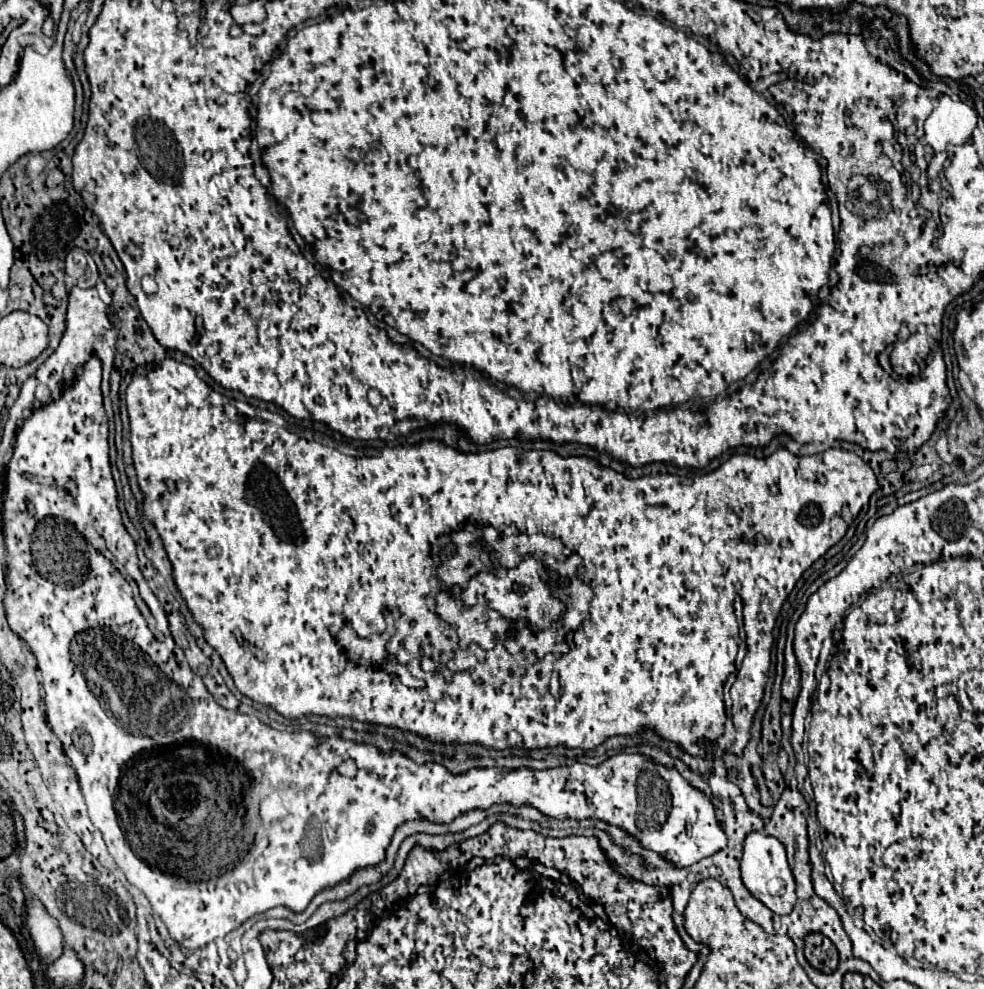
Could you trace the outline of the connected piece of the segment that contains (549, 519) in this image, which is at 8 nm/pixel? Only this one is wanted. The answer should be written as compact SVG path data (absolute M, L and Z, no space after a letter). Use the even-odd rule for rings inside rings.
M166 358L166 360L164 360L164 362L160 362L160 364L158 364L158 366L154 366L154 368L152 368L152 370L150 370L150 372L148 372L148 370L146 370L146 372L144 372L144 374L142 374L142 372L140 372L140 374L134 374L134 378L132 378L132 382L130 382L130 386L128 386L128 390L126 390L126 404L128 404L128 414L130 414L130 442L131 442L131 446L132 446L132 458L133 458L133 466L134 466L134 468L136 468L136 474L138 474L138 484L140 484L140 488L142 488L142 492L144 492L144 494L146 494L146 502L144 502L144 510L146 510L146 516L148 516L148 518L150 518L150 520L152 520L152 522L154 522L154 526L156 526L156 528L158 528L158 532L160 532L160 536L162 536L162 542L164 542L164 548L166 548L166 552L168 552L168 558L170 558L170 562L172 562L172 568L174 568L174 580L176 580L176 584L178 584L178 590L180 590L180 594L182 594L182 596L184 596L184 600L186 600L186 604L188 604L188 608L190 608L190 612L192 612L192 614L194 614L194 618L196 618L196 622L198 622L198 624L200 624L200 626L202 626L202 628L204 628L204 638L206 638L206 642L208 642L208 644L210 644L210 646L212 646L212 648L214 648L214 650L216 650L216 652L218 652L218 654L220 654L220 658L222 658L222 660L224 660L224 664L226 664L226 668L228 668L228 672L230 672L230 676L232 676L232 678L234 678L234 684L236 684L236 686L238 686L238 690L240 690L240 692L242 692L242 694L244 694L244 696L248 696L248 698L252 698L252 700L254 700L254 702L260 702L260 704L266 704L266 706L270 706L270 708L274 708L274 710L276 710L276 712L278 712L278 714L282 714L282 716L286 716L286 718L298 718L298 716L304 716L304 714L320 714L320 716L332 716L332 718L336 718L336 716L348 716L348 718L354 718L354 720L360 720L360 722L372 722L372 724L384 724L384 726L396 726L396 728L400 728L400 730L408 730L408 732L416 732L416 734L420 734L420 736L428 736L428 738L430 738L430 740L434 740L434 742L460 742L460 744L472 744L472 742L478 742L478 744L482 744L482 746L486 746L486 748L500 748L500 750L502 750L502 748L526 748L526 750L532 750L532 748L544 748L544 746L558 746L558 744L562 744L562 746L570 746L570 748L582 748L582 750L592 750L592 748L596 748L596 746L598 746L598 744L602 744L602 742L604 742L604 740L606 740L606 738L610 738L610 736L614 736L614 734L636 734L636 732L642 732L642 730L644 730L644 728L650 728L650 730L654 730L654 732L658 732L658 734L660 734L660 736L662 736L662 738L666 738L666 740L670 740L670 742L676 742L676 744L678 744L678 746L680 746L680 748L682 748L682 750L686 750L686 752L688 752L688 754L692 754L692 756L704 756L704 754L706 754L706 750L704 750L704 748L702 748L702 744L704 744L704 742L716 742L716 738L720 738L720 736L722 736L722 734L724 734L724 722L726 722L726 710L724 710L724 702L722 702L722 690L724 690L724 684L726 684L726 680L728 680L728 676L730 676L730 674L734 674L734 672L736 672L736 666L734 666L734 660L736 660L736 655L737 655L737 651L738 651L738 644L736 644L736 638L738 638L738 636L736 636L736 634L738 634L738 630L736 630L736 616L734 616L734 610L732 610L732 602L734 602L734 596L736 596L736 594L738 594L738 596L740 596L740 598L742 598L742 604L744 604L744 608L743 608L743 629L744 629L744 631L745 631L745 636L746 636L746 646L748 646L748 652L746 652L746 658L744 658L744 662L742 662L742 668L740 668L740 670L738 670L738 672L736 672L736 678L734 678L734 682L732 682L732 688L730 688L730 696L732 696L732 724L734 724L734 730L736 730L736 738L734 738L734 742L732 742L732 746L730 746L730 752L734 752L734 754L738 754L738 756L740 756L740 754L742 754L742 750L744 750L744 746L746 746L746 744L748 744L748 740L750 740L750 726L752 726L752 718L754 718L754 712L756 712L756 710L758 710L758 706L760 706L760 702L762 702L762 696L764 696L764 686L766 686L766 680L768 680L768 678L766 678L766 674L768 674L768 656L770 656L770 648L772 648L772 642L774 642L774 638L772 638L772 630L774 630L774 624L776 624L776 618L778 618L778 612L780 612L780 608L782 608L782 604L784 604L784 602L786 602L786 598L788 598L788 594L790 594L790 592L792 592L792 588L794 588L794 584L796 584L796 582L798 582L798 580L800 580L800 576L802 576L802 574L804 574L804 570L808 570L808 568L810 568L810 566L812 566L812 564L814 564L814 562L816 562L816 560L818 560L818 558L820 558L820 556L824 556L824 554L826 554L826 550L830 550L830 548L832 548L832 546L834 546L834 544L838 544L838 542L840 542L840 540L842 540L842 538L844 538L844 534L846 534L846 528L848 528L848 524L846 524L846 522L844 522L844 520L842 520L842 516L840 516L840 510L842 510L842 506L848 506L848 508L850 508L850 512L854 512L854 514L858 514L858 512L860 512L860 508L862 508L862 506L864 506L864 504L868 504L868 500L870 500L870 496L872 496L872 494L874 494L874 492L876 492L876 490L878 490L878 482L876 482L876 476L874 476L874 472L872 472L872 468L870 468L870 466L868 466L868 464L866 464L866 462L864 462L864 460L862 460L862 458L860 458L860 456L856 456L856 454L854 454L854 452L848 452L848 450L838 450L838 448L832 448L832 450L826 450L826 452L822 452L822 454L814 454L814 456L794 456L794 454L790 454L790 452L788 452L788 450L786 450L786 448L778 448L778 450L776 450L776 452L774 452L774 454L772 454L772 456L770 456L770 458L762 458L762 460L758 460L758 458L754 458L754 456L748 456L748 454L734 454L734 456L732 456L732 458L730 458L730 460L728 460L728 462L724 462L724 464L722 464L722 466L720 466L720 468L718 468L718 470L716 470L716 472L712 472L712 474L702 474L702 476L694 476L694 478L688 478L688 476L672 476L672 474L654 474L654 476L644 476L644 478L638 478L638 480L628 480L628 478L624 478L624 476L622 476L622 474L618 474L618 472L614 472L614 470L610 470L610 468L604 468L604 466L598 466L598 464L596 464L596 462L592 462L592 460L588 460L588 458L576 458L576 456L574 456L574 458L562 458L562 456L558 456L558 454L556 454L556 452L540 452L540 450L532 450L532 452L522 452L522 450L518 450L518 448L510 448L510 446L508 446L508 448L500 448L500 450L490 450L490 452L482 452L482 454L462 454L462 452L458 452L458 450L452 450L452 448L448 448L448 446L444 446L444 444L440 444L440 442L436 442L436 440L424 440L424 442L420 442L420 444L416 444L416 446L394 446L394 447L389 447L389 446L386 446L386 447L384 447L384 448L382 448L382 449L381 449L381 450L380 450L380 451L381 451L381 453L380 453L380 456L372 456L372 458L356 458L356 460L354 460L354 458L350 458L350 456L344 456L344 454L340 454L340 452L338 452L338 450L334 450L334 448L328 448L328 446L324 446L324 444L318 444L318 442L312 442L312 440L306 440L306 438L302 438L302 436L298 436L298 434L296 434L296 432L294 432L294 430L292 430L292 428L290 428L290 426L288 426L288 424L286 424L286 420L284 420L284 418L282 418L282 416L280 416L280 414L278 414L278 413L274 413L274 412L271 412L271 411L269 411L269 410L267 410L267 409L261 409L261 410L260 410L260 408L254 408L254 406L250 406L250 404L248 404L248 402L234 402L234 404L236 404L236 406L238 406L238 410L240 410L240 412L242 412L242 414L244 414L244 416L246 416L246 424L244 424L244 426L240 426L240 424L236 424L236 422L232 422L232 420L228 420L228 416L226 416L226 414L224 414L224 410L222 410L222 406L224 406L224 404L226 404L226 402L228 402L228 400L226 400L226 398L224 398L224 396L222 396L222 394L216 394L216 392L214 392L214 390L210 390L210 388L208 388L208 386L206 386L206 382L202 382L202 380L200 380L200 378L198 378L198 376L196 376L196 372L194 372L194 368L192 368L192 366L186 366L186 364L182 364L182 362L176 362L176 360L172 360L172 358ZM816 474L822 474L822 476L824 476L824 478L826 478L826 482L824 482L824 484L818 484L818 480L816 480ZM166 480L174 480L174 484L176 484L176 492L174 492L174 494L170 494L170 492L168 492L168 490L166 490ZM480 537L483 537L483 538L484 538L484 539L485 539L485 540L486 540L486 542L487 542L487 545L488 545L488 546L489 546L489 547L490 547L490 548L494 548L494 549L496 549L496 550L498 550L498 551L500 551L500 554L501 554L501 555L502 555L502 565L503 565L503 566L504 566L504 567L506 567L506 568L508 568L508 569L511 569L511 568L516 568L516 567L517 567L517 565L518 565L518 563L519 563L519 562L520 562L520 560L521 560L521 559L522 559L522 558L523 558L523 557L524 557L524 556L525 556L525 554L526 554L526 553L529 553L529 552L532 552L532 553L534 553L534 554L535 554L535 559L537 559L537 560L539 560L539 561L541 561L541 562L543 562L543 563L544 563L544 564L546 564L546 565L547 565L547 566L548 566L548 569L549 569L549 573L550 573L550 579L551 579L551 580L560 580L560 579L561 579L561 578L563 578L563 577L568 577L568 578L570 578L570 579L571 579L571 578L573 578L573 577L574 577L574 576L575 576L575 571L576 571L576 569L577 569L577 568L578 568L578 578L580 578L580 580L578 580L578 578L574 578L574 580L572 580L572 582L570 582L570 584L568 584L568 586L549 586L549 587L548 587L548 588L549 588L549 590L550 590L550 592L551 592L551 594L550 594L550 592L548 592L548 590L546 590L546 588L544 588L544 584L546 584L546 578L548 578L548 574L546 574L546 572L544 572L544 566L542 566L542 564L540 564L540 562L536 562L536 560L534 560L534 558L532 558L532 554L528 554L528 556L526 556L526 558L524 558L524 560L522 560L522 562L520 562L520 566L518 566L518 568L516 568L516 570L506 570L506 568L502 568L502 566L498 566L498 560L500 560L500 554L498 554L498 552L496 552L496 550L490 550L490 552L488 552L488 558L490 558L490 564L492 564L492 572L490 572L490 574L478 574L478 576L476 576L476 578L472 578L472 580L470 580L470 584L468 584L468 588L466 588L466 590L460 590L460 588L462 588L462 589L464 589L464 588L465 588L465 587L466 587L466 585L467 585L467 583L468 583L468 581L469 581L469 579L470 579L470 578L471 578L471 577L472 577L472 576L474 576L474 575L475 575L475 574L477 574L477 573L478 573L478 572L480 572L480 571L489 571L489 570L490 570L490 565L489 565L489 564L482 564L482 559L477 559L477 556L474 556L474 548L470 548L470 547L471 547L471 546L472 546L472 545L473 545L473 544L474 544L474 543L475 543L475 541L476 541L476 539L477 539L477 538L480 538ZM216 544L220 544L220 548L222 548L222 552L220 552L220 554L218 554L218 556L216 556L216 558L210 558L210 556L208 556L208 548L212 548L212 546L216 546ZM384 610L398 610L398 612L402 612L402 618L400 618L400 620L396 620L396 619L397 619L397 618L398 618L398 617L400 617L400 614L399 614L399 613L398 613L398 612L393 612L393 611L391 611L391 612L388 612L388 613L387 613L387 614L386 614L386 615L385 615L385 617L386 617L386 621L387 621L387 626L386 626L386 622L384 622L384 616L382 616L382 612L384 612ZM436 612L438 612L438 614L440 614L440 616L442 616L442 618L444 618L444 620L446 620L446 622L448 622L448 624L456 624L456 626L458 626L458 636L460 636L460 646L462 646L462 648L466 648L466 646L468 646L468 644L470 644L470 642L478 642L478 644L480 644L480 646L482 646L482 648L486 648L486 650L488 650L488 648L494 648L494 638L499 638L499 639L500 639L500 640L503 640L503 641L504 641L504 642L505 642L505 646L506 646L506 647L507 647L507 650L508 650L508 651L509 651L509 652L510 652L510 653L511 653L511 654L516 654L516 653L518 653L518 652L520 652L520 651L524 651L524 652L530 652L530 651L535 651L535 654L536 654L536 656L537 656L537 657L538 657L538 658L539 658L539 659L541 659L541 658L542 658L542 656L544 656L544 658L542 658L542 660L538 660L538 658L536 658L536 656L534 656L534 654L526 654L526 658L524 658L524 668L522 668L522 670L514 670L514 672L502 672L502 668L500 668L500 670L496 670L496 674L494 674L494 670L492 670L492 672L490 672L490 674L488 674L488 672L484 672L484 678L482 678L482 680L484 680L484 684L480 684L480 686L478 686L478 684L474 684L474 680L476 680L476 678L472 678L472 672L462 672L462 670L454 670L454 664L452 664L452 662L456 662L456 658L458 658L458 652L462 652L462 650L460 650L460 648L458 648L458 644L456 644L456 638L454 638L454 636L456 636L456 628L454 628L454 626L448 626L448 624L446 624L446 622L444 622L444 620L442 620L442 618L440 618L440 616L438 616L438 614L436 614ZM522 618L528 618L528 620L530 620L530 624L532 624L532 626L534 626L534 628L546 628L546 629L545 629L545 630L542 630L542 631L540 631L540 632L537 632L537 633L535 633L535 632L533 632L533 631L531 631L531 629L530 629L530 628L529 628L529 627L528 627L528 624L527 624L527 622L526 622L526 620L523 620L523 621L522 621L522 622L520 622L520 620L522 620ZM510 622L520 622L520 623L518 623L518 624L517 624L517 631L518 631L518 635L517 635L517 637L516 637L516 638L515 638L515 639L513 639L513 640L511 640L511 639L508 639L508 638L507 638L507 637L506 637L506 635L505 635L505 633L506 633L506 626L508 626L508 624L510 624ZM236 628L238 628L238 630L240 630L240 634L242 634L242 638L244 638L244 644L240 644L240 642L238 642L238 640L236 640L236 636L234 636L234 630L236 630ZM252 648L256 648L256 650L258 650L258 652L260 652L260 654L262 654L262 658L258 658L258 656L254 656L254 654L252 654ZM342 653L343 653L343 655L344 655L344 656L345 656L345 657L346 657L346 658L347 658L347 659L348 659L348 660L349 660L349 661L351 661L351 662L353 662L353 663L354 663L354 664L355 664L355 665L360 665L360 666L367 666L367 665L368 665L368 664L372 664L372 663L377 663L377 664L378 664L378 666L379 666L379 667L381 667L381 668L382 668L382 669L383 669L383 670L385 670L385 671L386 671L386 672L388 672L388 673L391 673L391 674L394 674L394 675L396 675L396 676L397 676L397 678L398 678L398 679L399 679L399 680L400 680L400 681L401 681L401 683L403 683L403 684L400 684L400 682L398 682L398 680L396 680L396 678L394 678L394 676L390 676L390 674L386 674L386 672L382 672L382 670L380 670L380 668L378 668L378 666L374 666L374 668L360 668L360 670L358 670L358 668L356 668L356 666L352 666L352 664L348 664L348 662L346 662L346 660L344 660L344 658L342 658ZM418 654L424 654L424 656L430 656L430 658L432 658L432 660L440 660L440 658L442 658L442 662L446 662L446 664L448 664L448 666L450 666L450 668L452 668L452 670L454 670L454 672L456 672L456 674L454 674L454 678L452 678L452 680L450 680L450 682L446 682L446 680L444 680L444 676L442 676L442 674L440 674L440 672L422 672L422 668L420 668L420 666L418 666L418 660L414 660L414 656L418 656ZM558 664L566 664L566 674L564 674L564 670L562 670L562 668L560 668L560 670L558 670Z

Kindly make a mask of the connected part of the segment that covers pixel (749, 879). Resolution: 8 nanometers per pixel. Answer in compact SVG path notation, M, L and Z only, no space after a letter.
M750 832L744 838L744 856L740 862L740 870L742 870L744 886L752 892L754 898L758 898L762 904L766 904L774 914L784 916L784 914L792 912L792 908L796 904L794 876L786 862L786 850L778 838L762 834L762 832Z

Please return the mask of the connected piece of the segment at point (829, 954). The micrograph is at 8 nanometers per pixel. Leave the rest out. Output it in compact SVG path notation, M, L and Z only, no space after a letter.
M812 932L804 938L804 956L806 960L820 972L834 972L836 966L838 966L838 950L836 946L824 936L824 934L818 934L818 932Z

